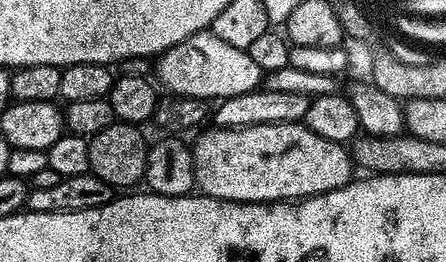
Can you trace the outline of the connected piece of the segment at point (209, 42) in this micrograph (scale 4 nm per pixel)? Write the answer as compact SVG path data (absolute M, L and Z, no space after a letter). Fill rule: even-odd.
M198 29L190 37L183 39L178 45L174 45L169 51L159 56L160 79L159 82L172 90L173 96L186 98L200 98L209 101L225 100L238 94L248 94L257 90L262 83L262 72L258 65L254 65L254 57L250 57L247 51L238 49L234 45L222 41L222 37L215 35L210 29Z

